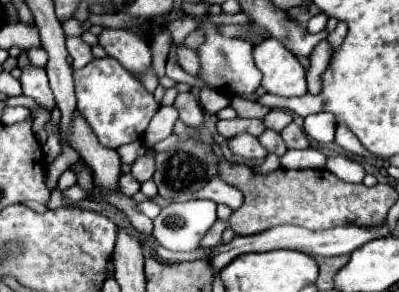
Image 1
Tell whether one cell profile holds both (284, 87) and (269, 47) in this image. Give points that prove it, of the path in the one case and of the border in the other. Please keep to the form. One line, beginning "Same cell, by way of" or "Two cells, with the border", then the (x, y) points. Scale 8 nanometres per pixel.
Same cell, by way of (280, 66)

